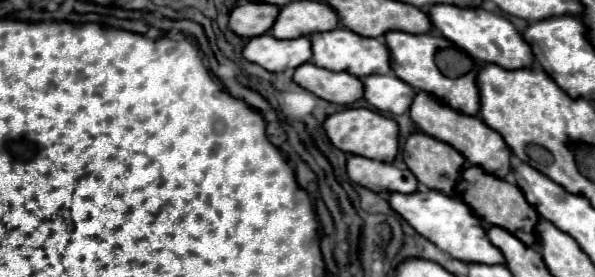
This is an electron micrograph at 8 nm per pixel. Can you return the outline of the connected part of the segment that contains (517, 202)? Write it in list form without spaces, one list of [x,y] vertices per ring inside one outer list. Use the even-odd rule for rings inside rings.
[[[466,167],[466,169],[462,169],[460,181],[456,183],[454,191],[472,209],[472,213],[478,215],[484,223],[498,225],[498,227],[518,235],[518,239],[526,245],[536,245],[532,227],[534,227],[534,219],[538,219],[538,213],[528,205],[522,191],[514,183],[502,181],[494,175],[486,175],[480,167]],[[516,231],[520,231],[520,233],[516,233]]]

